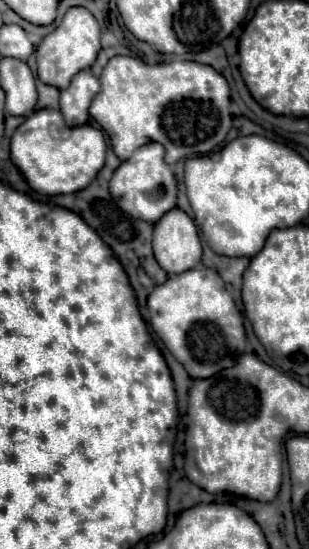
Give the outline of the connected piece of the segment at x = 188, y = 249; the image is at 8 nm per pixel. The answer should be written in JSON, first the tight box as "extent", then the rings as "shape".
{"extent":[152,209,202,273],"shape":[[[170,209],[156,225],[152,237],[154,257],[166,273],[194,269],[202,259],[202,243],[194,221],[182,209]]]}

